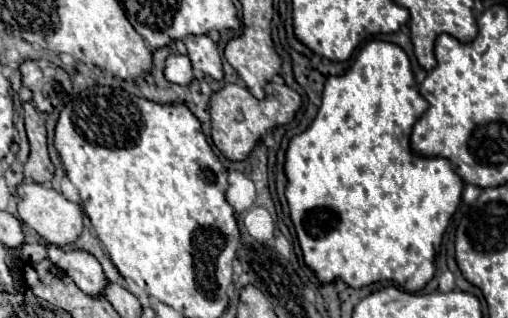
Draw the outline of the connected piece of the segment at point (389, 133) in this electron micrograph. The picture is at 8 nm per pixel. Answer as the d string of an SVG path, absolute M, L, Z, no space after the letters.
M379 39L369 41L359 51L355 63L343 75L335 75L335 77L327 79L325 91L323 91L323 105L319 107L319 115L315 117L315 121L309 125L309 129L305 133L291 139L289 149L287 149L287 161L285 161L285 175L289 181L287 189L285 189L285 197L289 201L291 221L295 225L305 263L317 273L321 283L343 279L349 287L363 287L363 285L371 285L375 281L395 281L399 287L403 287L407 291L419 291L433 277L435 249L441 245L441 239L443 239L443 233L449 225L449 219L453 217L453 213L461 201L463 179L453 171L449 159L421 157L421 155L415 155L411 151L411 129L413 129L415 121L427 111L427 107L429 107L429 103L419 93L419 85L415 81L409 55L395 43L387 43L387 41L379 41Z

